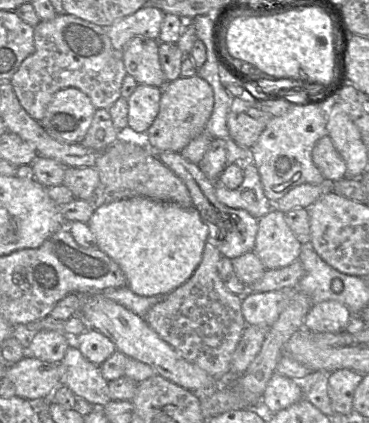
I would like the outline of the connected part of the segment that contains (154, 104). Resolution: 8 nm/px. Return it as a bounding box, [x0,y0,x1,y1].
[128,84,162,137]

